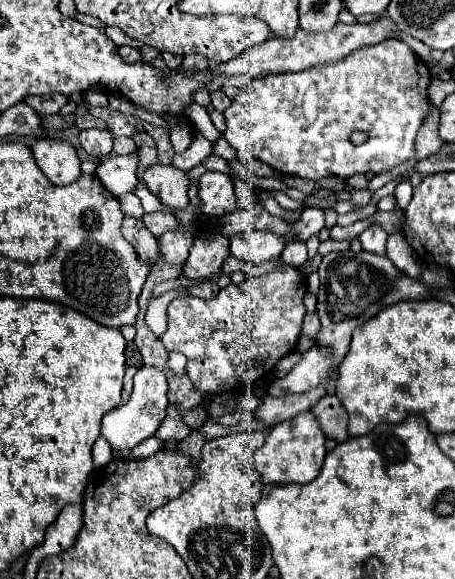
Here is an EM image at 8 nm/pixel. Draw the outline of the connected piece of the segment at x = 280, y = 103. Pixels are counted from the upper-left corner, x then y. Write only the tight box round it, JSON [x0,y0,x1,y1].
[223,39,431,181]

